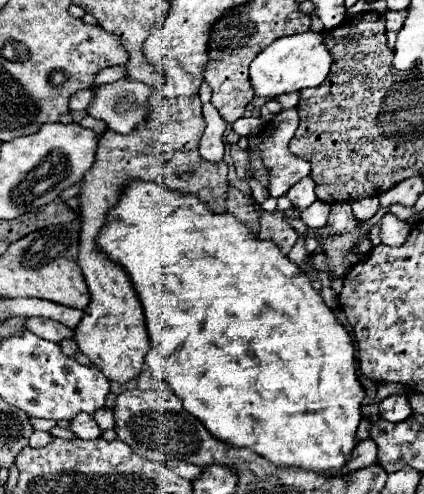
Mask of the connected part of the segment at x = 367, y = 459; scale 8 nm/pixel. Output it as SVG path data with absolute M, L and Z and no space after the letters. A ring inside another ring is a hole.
M368 438L368 440L362 440L362 442L356 444L356 448L354 448L350 460L348 460L348 464L340 472L336 472L336 474L356 472L356 470L366 468L366 466L370 466L374 462L376 462L376 444L374 444L374 440Z

